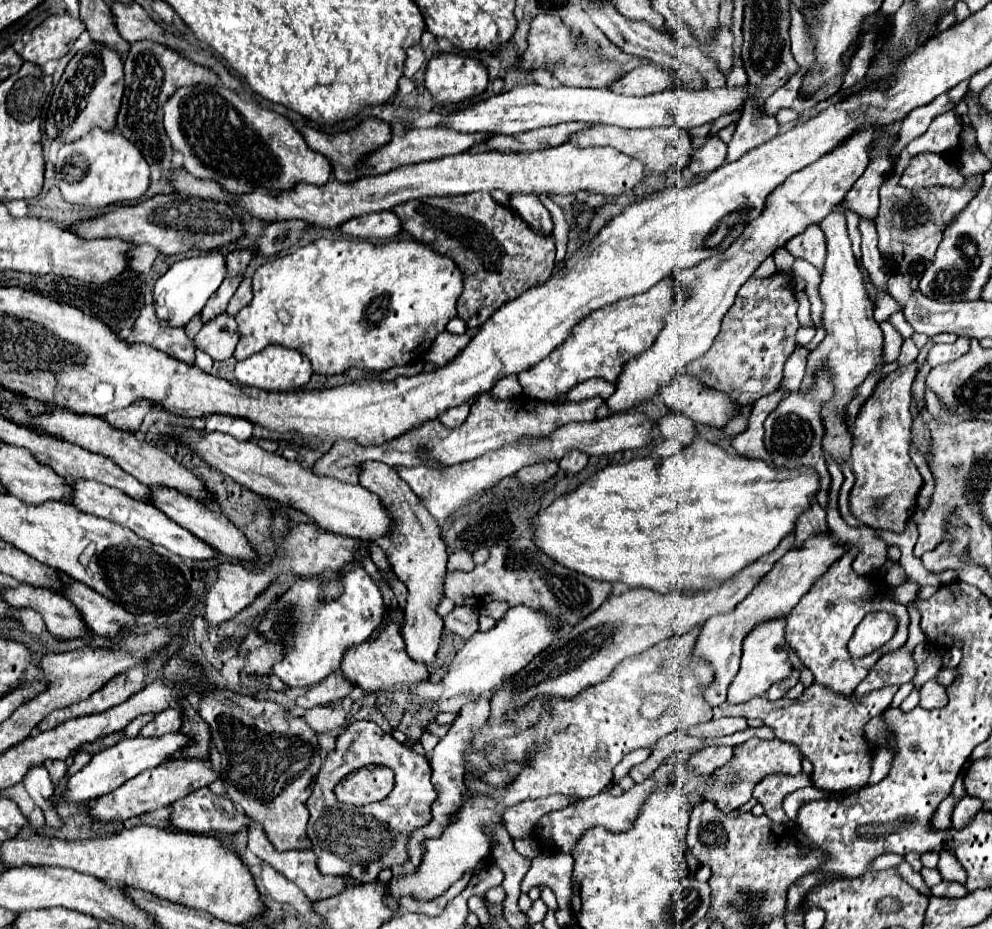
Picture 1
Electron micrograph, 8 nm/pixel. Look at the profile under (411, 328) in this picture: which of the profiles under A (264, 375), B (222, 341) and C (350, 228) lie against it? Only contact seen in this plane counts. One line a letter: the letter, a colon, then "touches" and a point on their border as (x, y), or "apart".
A: touches (285, 346)
B: touches (238, 335)
C: touches (358, 238)

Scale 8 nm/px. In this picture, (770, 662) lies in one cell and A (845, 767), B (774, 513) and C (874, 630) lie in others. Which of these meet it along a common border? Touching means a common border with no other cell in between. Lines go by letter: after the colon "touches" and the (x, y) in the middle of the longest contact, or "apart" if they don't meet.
A: touches (745, 701)
B: apart
C: apart

